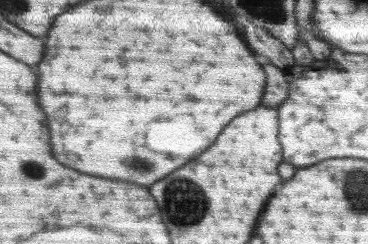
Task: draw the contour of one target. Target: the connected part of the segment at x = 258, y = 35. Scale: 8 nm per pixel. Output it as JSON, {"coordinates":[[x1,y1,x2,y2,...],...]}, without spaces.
{"coordinates":[[252,24,242,26,242,32,246,32,246,40,250,40,250,48,254,48,254,52,270,58,270,62,274,66,287,71,295,65,291,49,276,36,270,36,266,30,252,26]]}

